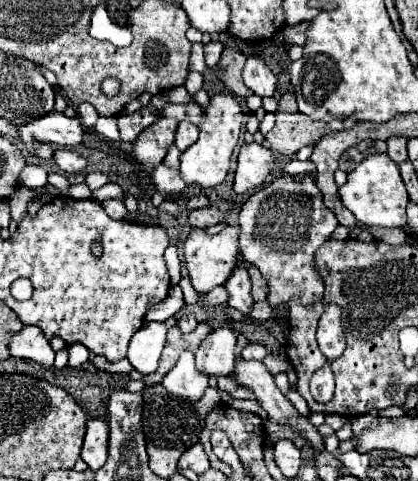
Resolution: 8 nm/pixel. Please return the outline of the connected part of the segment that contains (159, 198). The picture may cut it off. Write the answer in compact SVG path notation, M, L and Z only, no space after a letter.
M159 165L153 171L153 181L155 181L157 193L153 194L151 202L155 207L158 207L159 203L162 203L168 195L179 193L189 185L187 181L181 179L179 169L173 169L173 167L167 167L167 165Z

